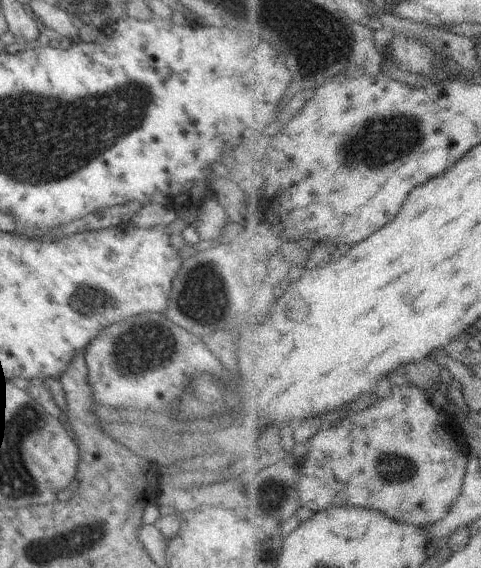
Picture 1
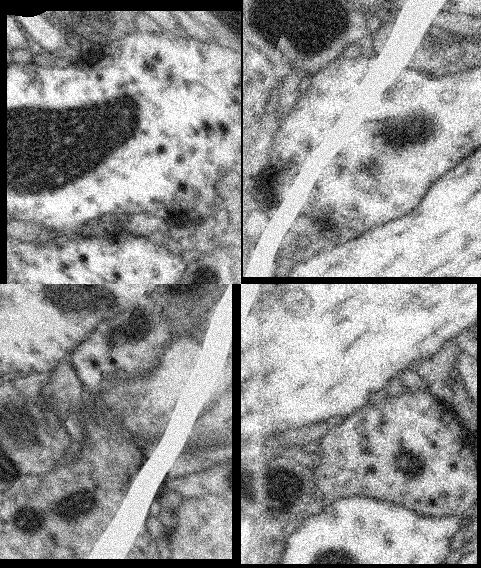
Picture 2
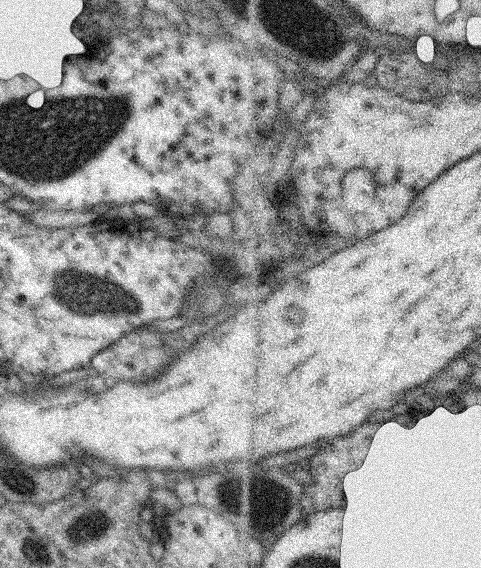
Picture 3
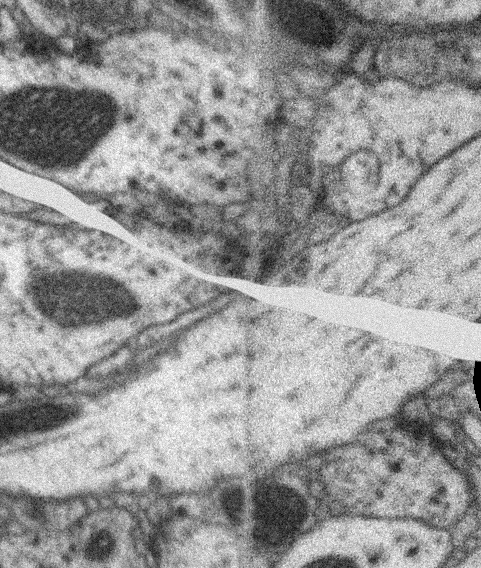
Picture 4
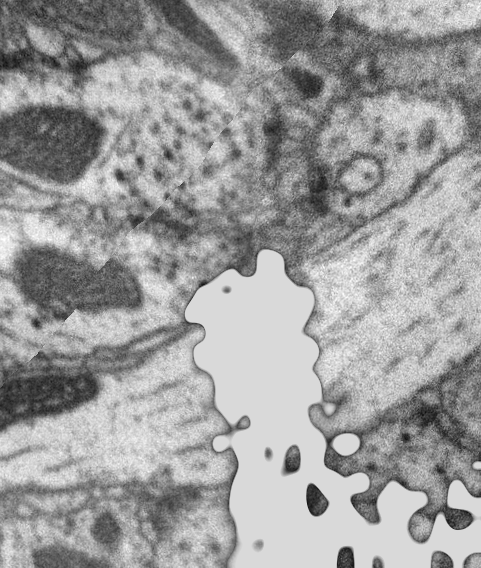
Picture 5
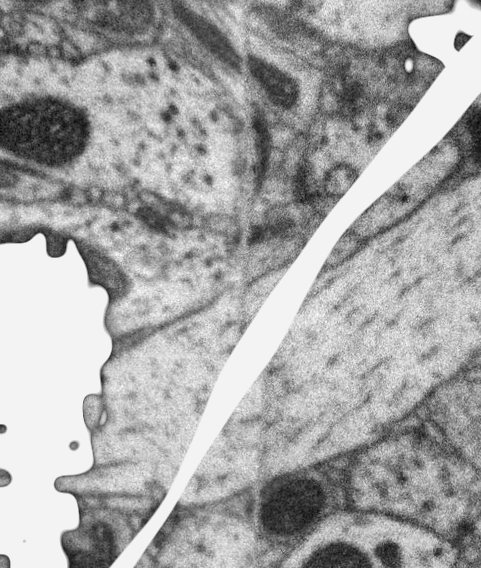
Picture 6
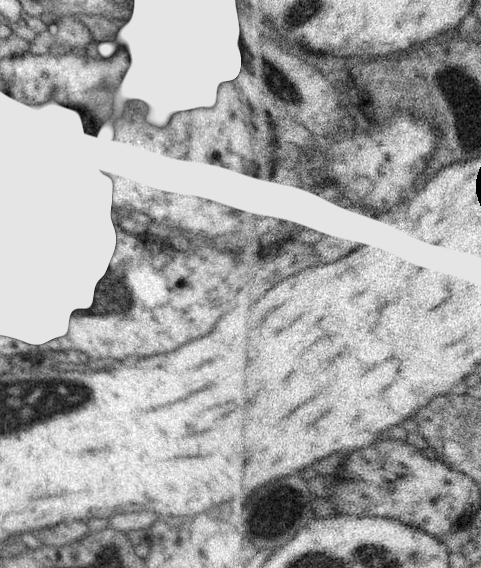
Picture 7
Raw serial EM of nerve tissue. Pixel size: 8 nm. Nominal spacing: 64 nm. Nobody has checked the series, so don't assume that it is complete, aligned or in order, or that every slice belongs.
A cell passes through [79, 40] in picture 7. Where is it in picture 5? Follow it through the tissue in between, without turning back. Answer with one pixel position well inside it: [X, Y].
[47, 43]

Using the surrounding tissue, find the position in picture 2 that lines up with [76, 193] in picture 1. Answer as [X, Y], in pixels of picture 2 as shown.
[69, 204]

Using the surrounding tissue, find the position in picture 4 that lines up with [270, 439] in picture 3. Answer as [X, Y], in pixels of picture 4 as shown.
[269, 442]

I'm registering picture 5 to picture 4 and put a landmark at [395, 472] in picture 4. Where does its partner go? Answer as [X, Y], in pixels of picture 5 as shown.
[402, 458]

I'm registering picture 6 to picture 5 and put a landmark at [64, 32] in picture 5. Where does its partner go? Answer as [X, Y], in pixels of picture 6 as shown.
[61, 19]

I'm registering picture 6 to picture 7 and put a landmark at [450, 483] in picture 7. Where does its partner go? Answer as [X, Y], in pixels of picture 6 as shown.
[455, 484]

